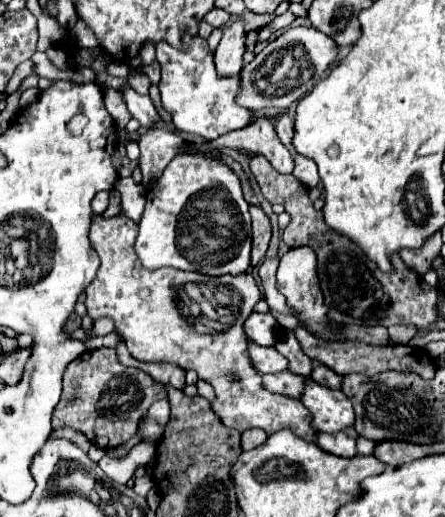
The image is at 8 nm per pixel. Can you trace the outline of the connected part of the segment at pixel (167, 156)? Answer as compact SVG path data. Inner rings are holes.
M153 127L143 133L129 133L125 143L135 141L141 149L139 157L139 169L143 173L143 185L151 185L161 177L163 169L169 165L169 161L179 153L179 147L183 145L183 139L177 133L171 133L167 129Z

